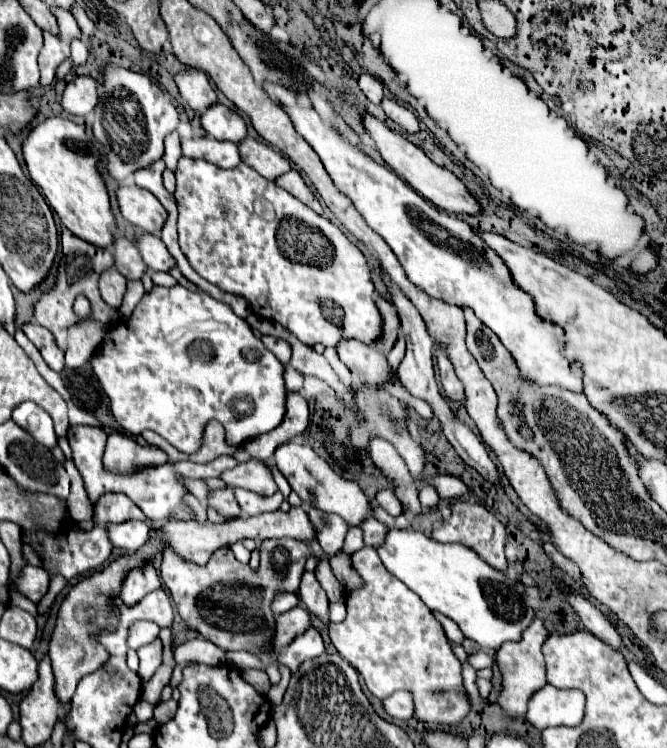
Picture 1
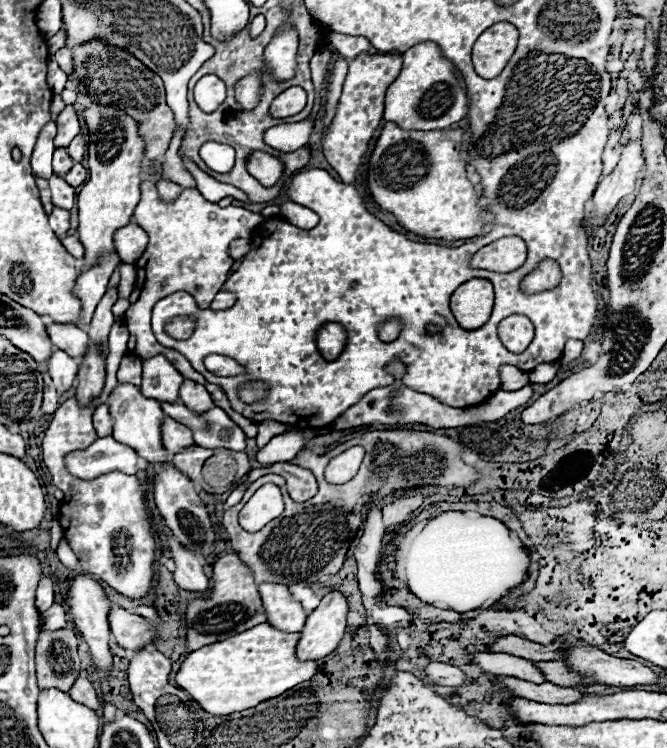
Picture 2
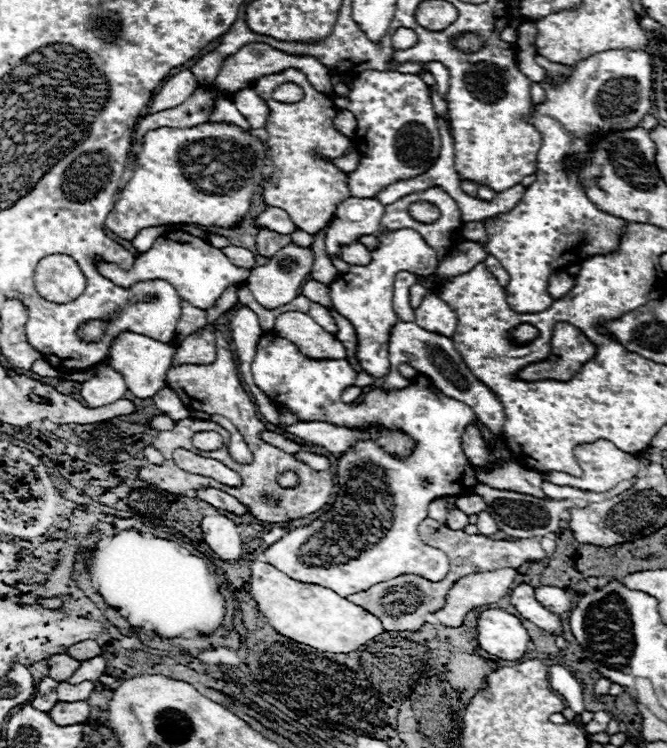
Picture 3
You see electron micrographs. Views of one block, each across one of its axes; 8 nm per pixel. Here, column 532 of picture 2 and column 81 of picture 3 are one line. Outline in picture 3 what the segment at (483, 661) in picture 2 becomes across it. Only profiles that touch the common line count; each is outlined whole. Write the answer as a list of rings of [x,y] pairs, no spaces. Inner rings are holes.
[[[102,656],[80,662],[80,668],[70,676],[70,684],[80,684],[82,680],[98,680],[106,672],[106,660]]]

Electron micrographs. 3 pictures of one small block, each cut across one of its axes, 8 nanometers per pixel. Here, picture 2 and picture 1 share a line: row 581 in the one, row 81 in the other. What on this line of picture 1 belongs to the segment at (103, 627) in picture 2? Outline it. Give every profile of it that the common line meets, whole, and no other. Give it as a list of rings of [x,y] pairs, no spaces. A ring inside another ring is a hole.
[[[76,76],[72,82],[68,82],[62,96],[62,108],[74,116],[86,116],[94,110],[96,102],[96,80],[88,76]]]

